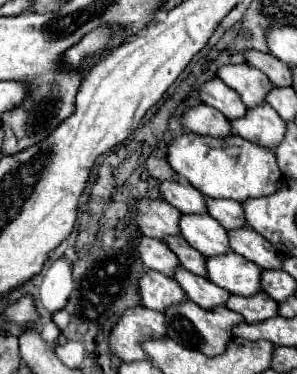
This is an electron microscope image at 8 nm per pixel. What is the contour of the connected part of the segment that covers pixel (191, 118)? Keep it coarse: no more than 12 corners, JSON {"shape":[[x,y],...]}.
{"shape":[[208,105],[188,107],[180,123],[198,135],[228,137],[228,119]]}

